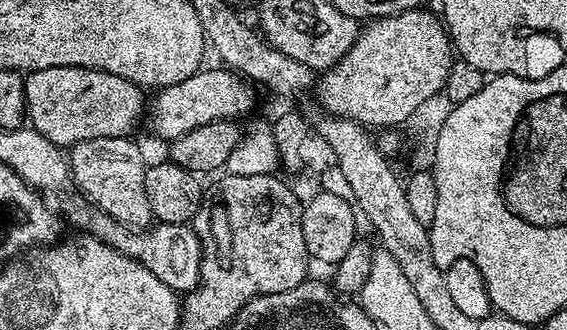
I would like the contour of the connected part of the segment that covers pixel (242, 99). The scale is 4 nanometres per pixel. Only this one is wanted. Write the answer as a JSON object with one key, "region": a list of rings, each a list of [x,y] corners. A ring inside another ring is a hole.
{"region":[[[203,68],[197,74],[188,76],[188,80],[163,86],[155,93],[158,95],[152,98],[154,130],[160,137],[173,140],[184,136],[184,132],[192,132],[192,128],[204,128],[204,124],[238,120],[241,114],[253,108],[255,87],[241,74],[227,68],[219,69]]]}

